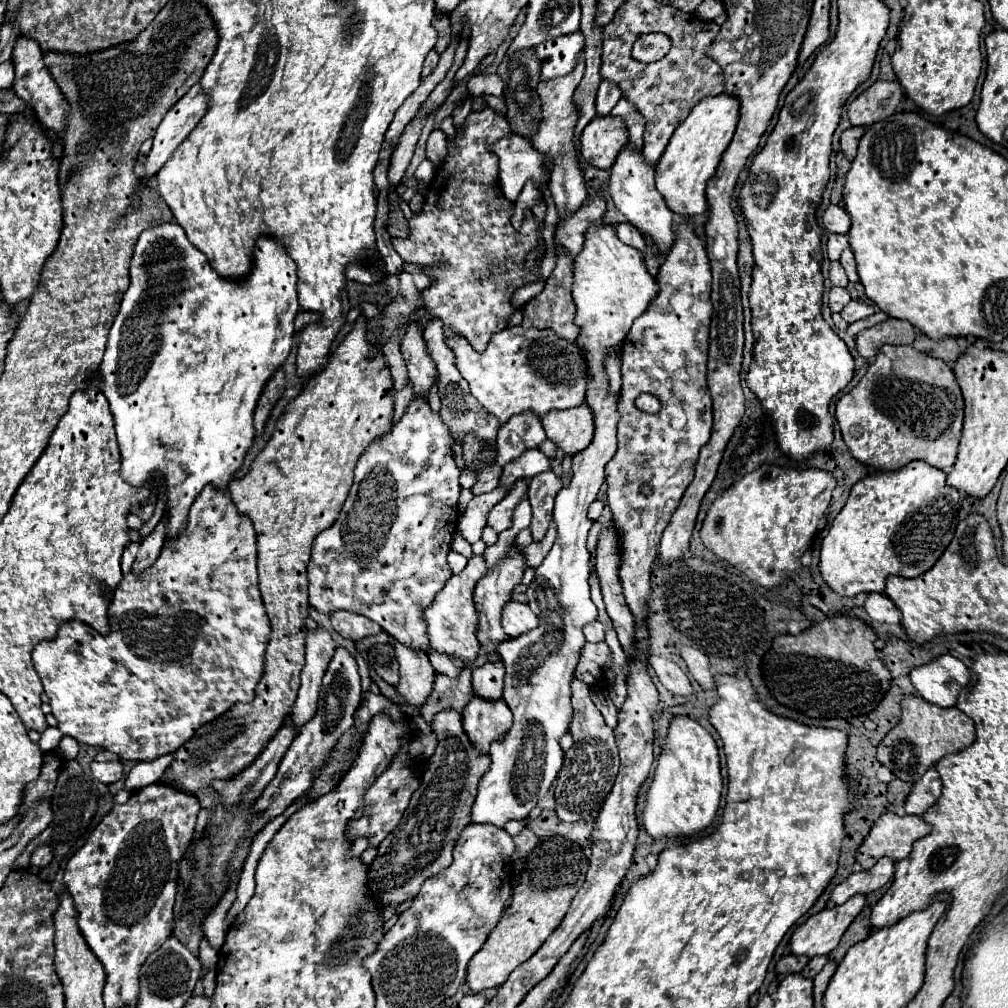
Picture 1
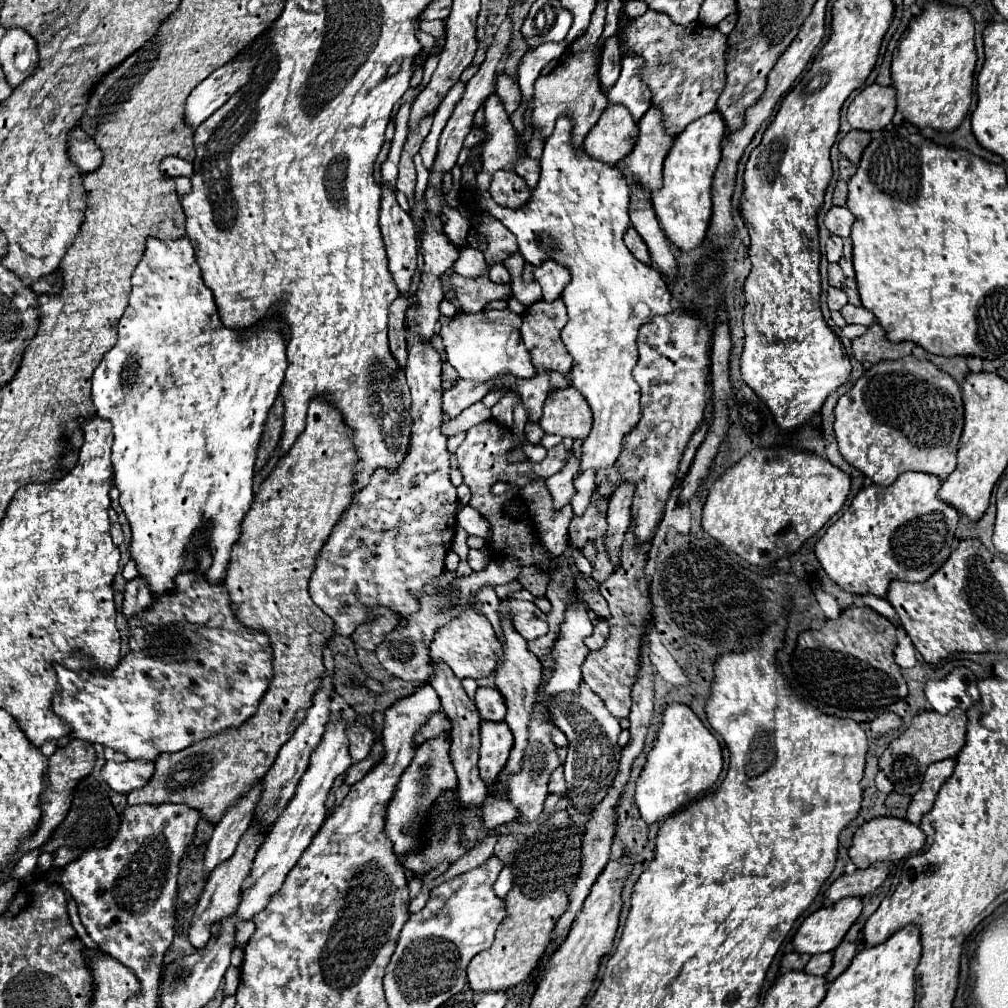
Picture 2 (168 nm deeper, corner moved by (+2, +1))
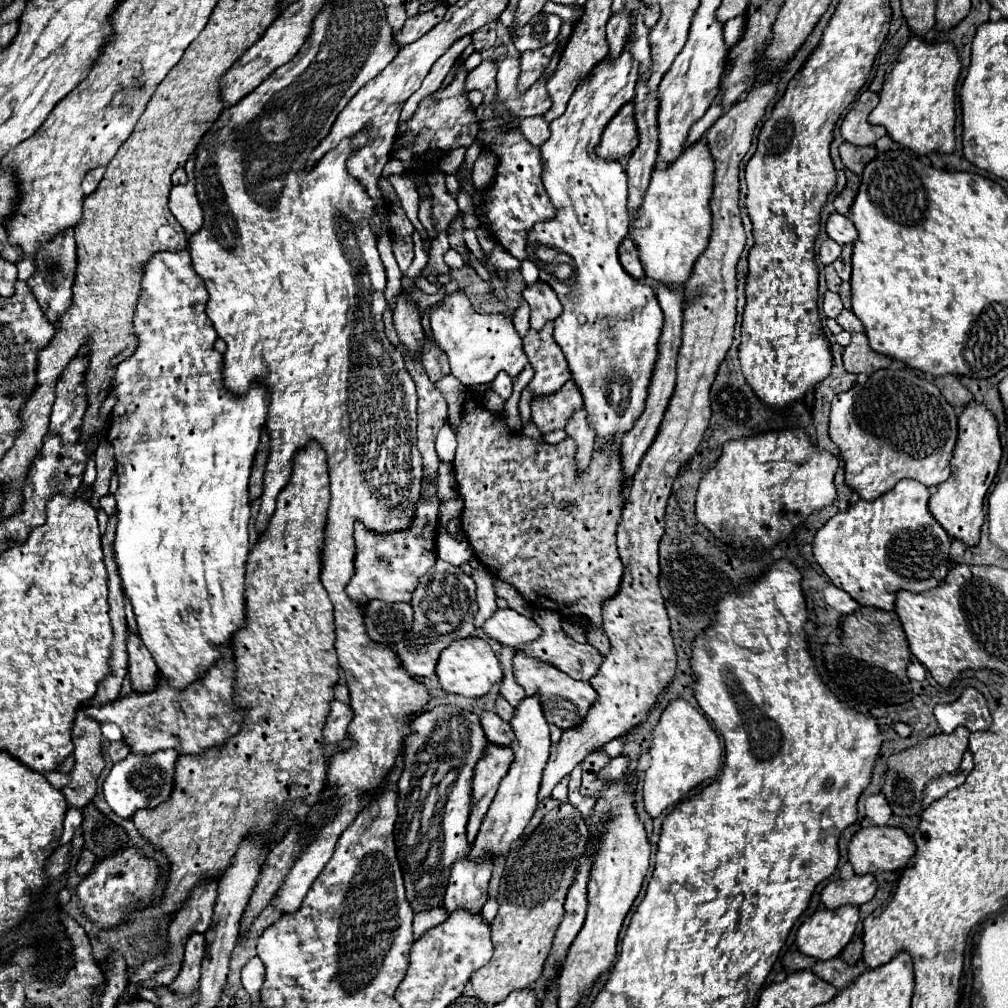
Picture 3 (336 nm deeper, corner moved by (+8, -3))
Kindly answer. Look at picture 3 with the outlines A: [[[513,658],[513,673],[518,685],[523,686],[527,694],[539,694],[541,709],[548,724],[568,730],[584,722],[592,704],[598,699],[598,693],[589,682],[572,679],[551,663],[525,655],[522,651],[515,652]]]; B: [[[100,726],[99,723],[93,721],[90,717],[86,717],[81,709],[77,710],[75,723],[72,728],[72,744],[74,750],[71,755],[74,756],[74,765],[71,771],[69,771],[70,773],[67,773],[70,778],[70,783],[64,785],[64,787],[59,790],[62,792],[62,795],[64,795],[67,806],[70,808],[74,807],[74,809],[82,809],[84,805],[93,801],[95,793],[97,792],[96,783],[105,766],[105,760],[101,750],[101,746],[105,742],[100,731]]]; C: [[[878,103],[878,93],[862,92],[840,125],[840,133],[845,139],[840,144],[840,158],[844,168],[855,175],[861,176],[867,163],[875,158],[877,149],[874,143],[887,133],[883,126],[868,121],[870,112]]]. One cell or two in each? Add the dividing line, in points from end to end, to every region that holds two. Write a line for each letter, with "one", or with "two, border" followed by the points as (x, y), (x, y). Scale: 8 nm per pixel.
A: one
B: one
C: two, border (845, 140), (856, 145), (873, 145)

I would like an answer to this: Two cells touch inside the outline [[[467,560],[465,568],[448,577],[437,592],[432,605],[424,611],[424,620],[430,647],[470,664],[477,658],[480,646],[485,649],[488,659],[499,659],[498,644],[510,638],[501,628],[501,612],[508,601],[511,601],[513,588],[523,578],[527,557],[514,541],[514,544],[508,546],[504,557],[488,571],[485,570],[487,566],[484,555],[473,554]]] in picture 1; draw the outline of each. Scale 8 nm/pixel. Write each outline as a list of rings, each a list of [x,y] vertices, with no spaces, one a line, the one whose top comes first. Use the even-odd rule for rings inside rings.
[[[514,541],[514,544],[508,546],[504,557],[496,562],[496,566],[481,575],[473,589],[473,600],[479,617],[476,636],[485,649],[488,659],[499,659],[498,644],[510,638],[501,628],[501,612],[508,601],[511,601],[512,590],[523,578],[525,568],[527,568],[527,557],[519,549],[518,543]]]
[[[473,554],[472,558],[467,560],[465,568],[448,577],[437,592],[432,605],[424,611],[424,620],[430,647],[441,654],[460,658],[464,663],[470,664],[477,658],[481,646],[476,636],[479,617],[473,600],[473,589],[481,575],[485,574],[487,566],[482,554]]]

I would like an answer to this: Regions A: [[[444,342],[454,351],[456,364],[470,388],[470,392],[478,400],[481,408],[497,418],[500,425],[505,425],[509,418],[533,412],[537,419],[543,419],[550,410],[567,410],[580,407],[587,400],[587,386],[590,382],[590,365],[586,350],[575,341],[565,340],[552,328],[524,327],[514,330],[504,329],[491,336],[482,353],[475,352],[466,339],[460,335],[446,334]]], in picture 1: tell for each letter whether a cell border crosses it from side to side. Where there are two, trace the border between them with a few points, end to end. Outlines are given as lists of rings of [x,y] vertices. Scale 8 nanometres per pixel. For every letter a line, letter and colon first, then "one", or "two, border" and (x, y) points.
A: one

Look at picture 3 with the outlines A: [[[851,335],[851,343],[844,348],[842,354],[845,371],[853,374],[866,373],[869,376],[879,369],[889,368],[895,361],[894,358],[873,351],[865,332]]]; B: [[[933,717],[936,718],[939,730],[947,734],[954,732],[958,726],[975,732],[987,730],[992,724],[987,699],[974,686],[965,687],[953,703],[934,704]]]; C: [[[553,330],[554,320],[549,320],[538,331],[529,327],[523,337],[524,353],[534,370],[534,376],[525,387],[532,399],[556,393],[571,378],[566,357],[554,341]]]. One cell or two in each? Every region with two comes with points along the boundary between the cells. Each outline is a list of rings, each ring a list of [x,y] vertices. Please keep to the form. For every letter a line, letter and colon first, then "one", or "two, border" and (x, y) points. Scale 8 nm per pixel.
A: one
B: one
C: one

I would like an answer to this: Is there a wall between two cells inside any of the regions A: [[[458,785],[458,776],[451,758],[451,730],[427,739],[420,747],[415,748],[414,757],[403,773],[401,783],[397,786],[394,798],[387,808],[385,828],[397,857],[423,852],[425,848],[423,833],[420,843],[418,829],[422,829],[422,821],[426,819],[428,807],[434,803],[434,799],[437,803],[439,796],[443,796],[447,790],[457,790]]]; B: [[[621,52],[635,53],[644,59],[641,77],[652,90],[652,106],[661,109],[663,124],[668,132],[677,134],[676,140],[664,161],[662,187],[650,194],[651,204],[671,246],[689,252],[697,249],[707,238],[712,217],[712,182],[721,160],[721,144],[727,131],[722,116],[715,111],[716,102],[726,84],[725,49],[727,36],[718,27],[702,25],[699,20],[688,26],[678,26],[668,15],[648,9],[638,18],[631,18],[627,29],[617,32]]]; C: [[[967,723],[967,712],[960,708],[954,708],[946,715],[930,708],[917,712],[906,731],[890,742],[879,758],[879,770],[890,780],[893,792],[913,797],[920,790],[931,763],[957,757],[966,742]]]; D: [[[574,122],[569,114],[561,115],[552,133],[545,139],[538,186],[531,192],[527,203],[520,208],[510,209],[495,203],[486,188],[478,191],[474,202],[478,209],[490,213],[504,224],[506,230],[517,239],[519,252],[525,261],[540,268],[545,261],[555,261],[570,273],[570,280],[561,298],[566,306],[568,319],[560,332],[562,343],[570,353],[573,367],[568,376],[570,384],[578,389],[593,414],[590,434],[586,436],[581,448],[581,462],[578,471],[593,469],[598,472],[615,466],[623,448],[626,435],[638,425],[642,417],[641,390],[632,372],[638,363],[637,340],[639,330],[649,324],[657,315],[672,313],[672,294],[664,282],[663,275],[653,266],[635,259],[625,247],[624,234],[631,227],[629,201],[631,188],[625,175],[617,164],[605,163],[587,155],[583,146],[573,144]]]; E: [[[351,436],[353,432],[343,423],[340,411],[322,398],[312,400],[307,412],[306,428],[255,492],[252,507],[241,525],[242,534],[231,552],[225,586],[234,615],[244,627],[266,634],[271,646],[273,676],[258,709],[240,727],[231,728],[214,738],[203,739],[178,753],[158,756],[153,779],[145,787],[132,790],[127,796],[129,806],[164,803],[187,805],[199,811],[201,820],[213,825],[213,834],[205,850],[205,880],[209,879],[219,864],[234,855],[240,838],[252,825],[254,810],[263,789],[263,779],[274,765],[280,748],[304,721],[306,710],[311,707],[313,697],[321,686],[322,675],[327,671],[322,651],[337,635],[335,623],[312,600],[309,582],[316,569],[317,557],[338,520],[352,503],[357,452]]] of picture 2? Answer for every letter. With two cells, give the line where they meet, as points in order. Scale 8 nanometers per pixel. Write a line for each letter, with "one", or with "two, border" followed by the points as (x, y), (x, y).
A: one
B: two, border (714, 111), (712, 110), (708, 114), (692, 120), (677, 134)
C: one
D: one
E: two, border (262, 782), (256, 784), (244, 794), (213, 826)

